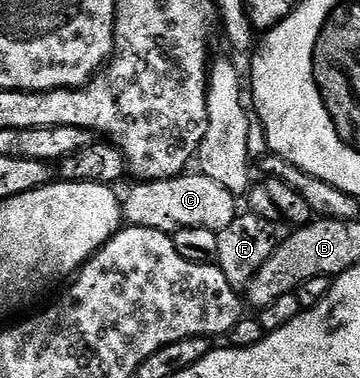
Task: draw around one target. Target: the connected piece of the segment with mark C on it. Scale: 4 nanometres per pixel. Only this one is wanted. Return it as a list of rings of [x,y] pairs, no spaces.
[[[203,174],[192,175],[175,176],[172,180],[150,180],[137,183],[135,185],[137,188],[129,194],[128,200],[126,196],[122,204],[127,223],[138,228],[149,228],[169,234],[175,233],[177,228],[205,228],[220,233],[223,228],[230,226],[230,222],[234,222],[234,218],[238,215],[237,197],[233,196],[230,190],[226,190],[226,186],[218,186],[214,178]]]

